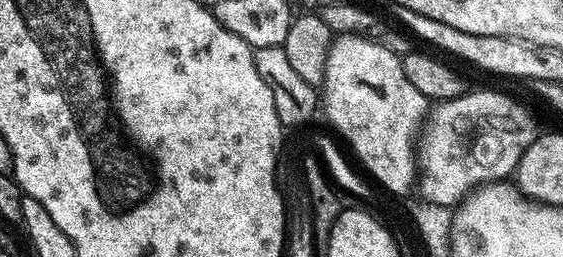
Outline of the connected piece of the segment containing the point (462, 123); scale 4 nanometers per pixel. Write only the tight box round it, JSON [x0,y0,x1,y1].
[419,90,535,208]

